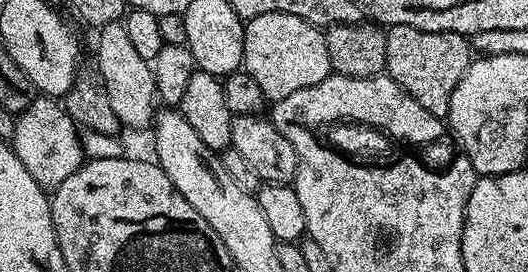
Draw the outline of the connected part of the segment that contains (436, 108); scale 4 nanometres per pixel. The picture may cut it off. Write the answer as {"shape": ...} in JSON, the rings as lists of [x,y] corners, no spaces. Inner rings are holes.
{"shape":[[[413,25],[388,26],[385,32],[386,74],[401,90],[413,96],[421,109],[440,117],[446,116],[453,89],[457,89],[457,83],[473,58],[468,36],[452,31],[422,31]]]}

